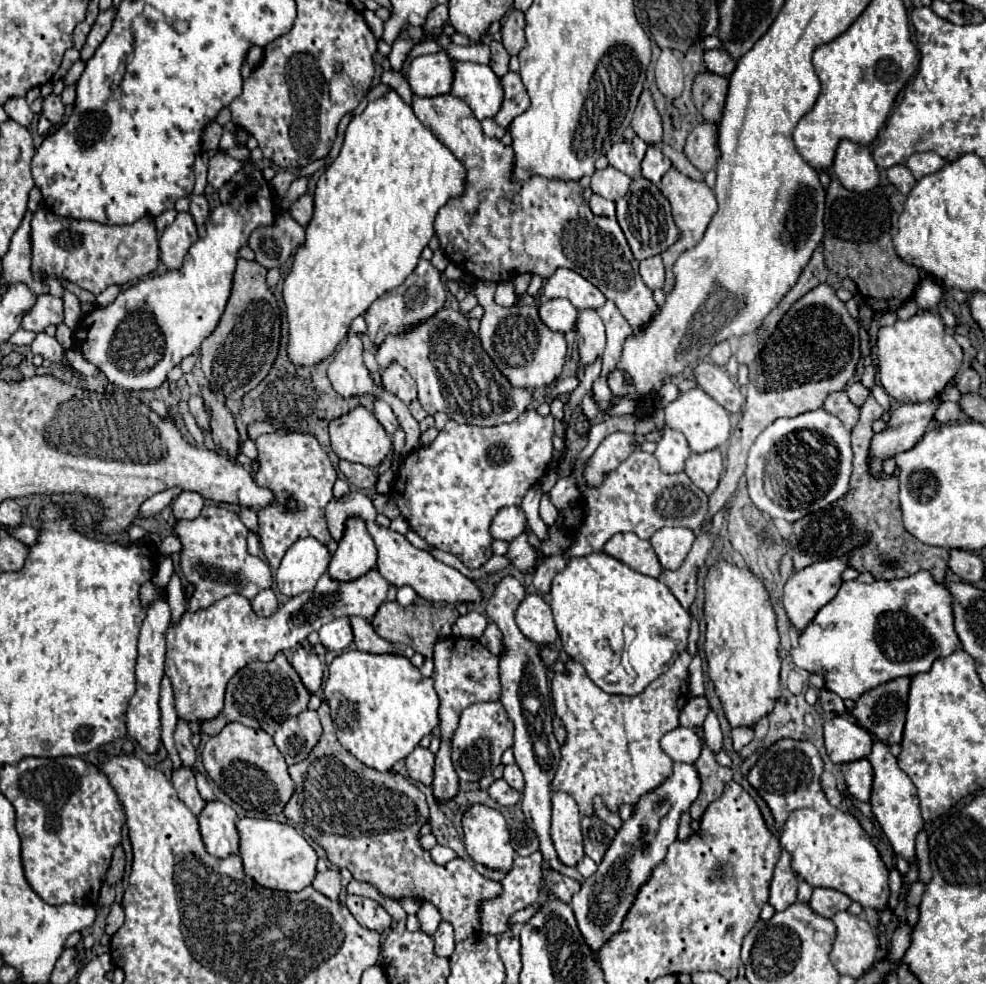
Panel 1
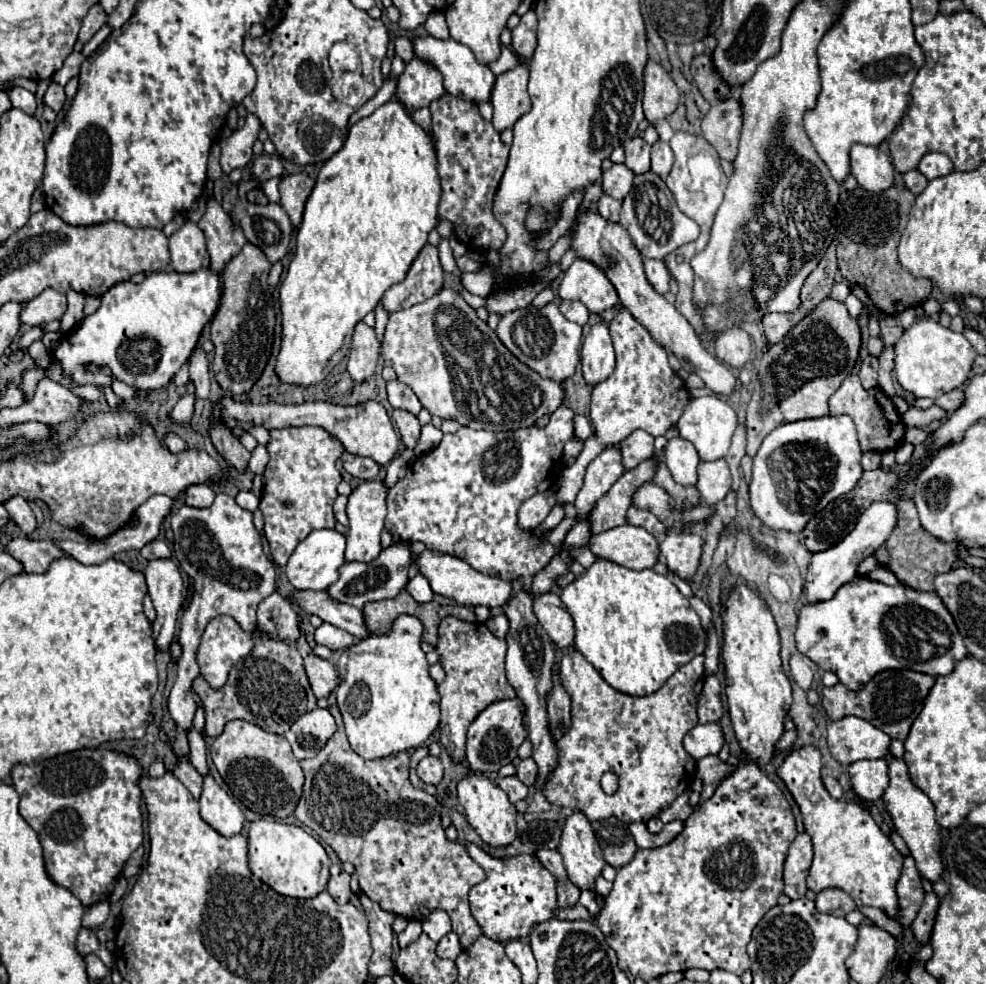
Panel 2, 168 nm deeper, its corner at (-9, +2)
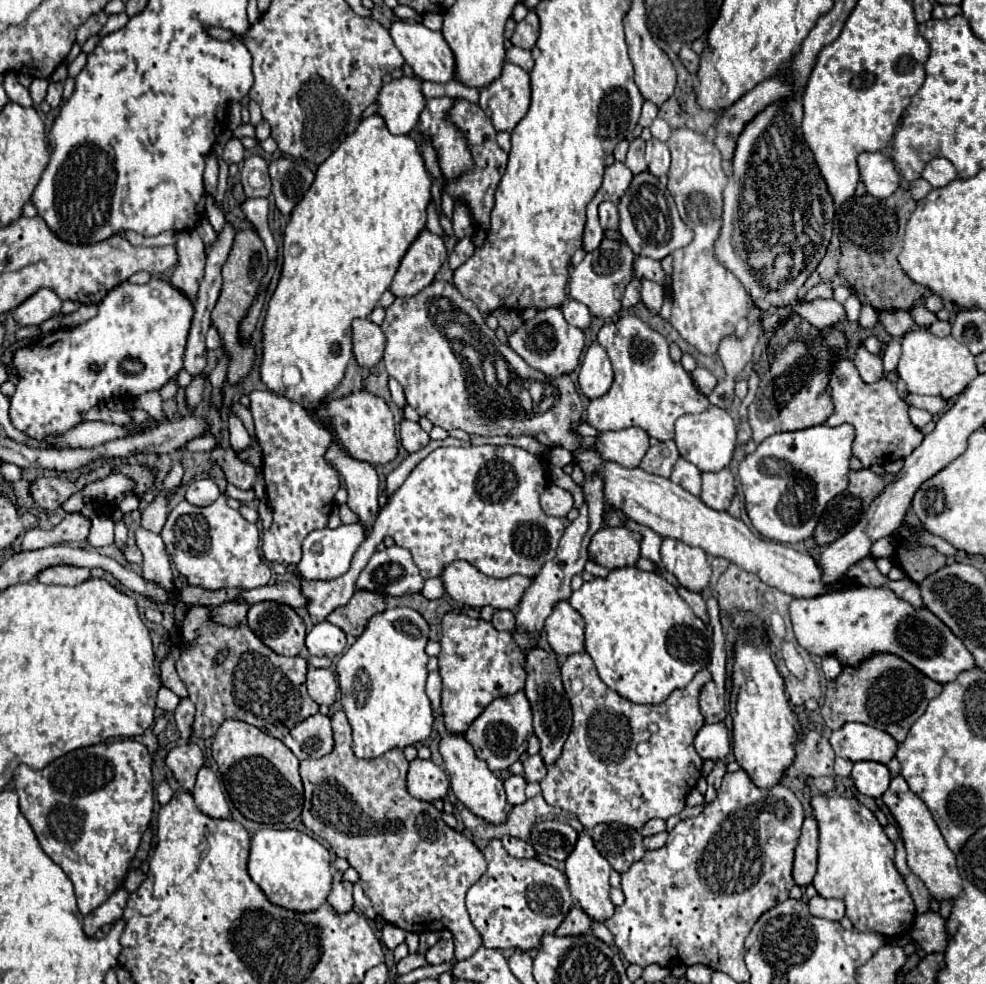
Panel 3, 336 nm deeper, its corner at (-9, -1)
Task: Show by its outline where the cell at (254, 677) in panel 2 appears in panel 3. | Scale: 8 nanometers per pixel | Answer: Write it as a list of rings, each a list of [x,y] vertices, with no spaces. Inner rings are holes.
[[[192,607],[182,623],[182,639],[192,645],[176,661],[176,671],[196,705],[196,737],[214,737],[226,719],[238,719],[282,739],[294,725],[318,713],[318,703],[306,691],[306,659],[274,653],[246,623],[238,629],[222,627],[208,621],[204,607]],[[222,647],[230,653],[222,665],[216,665],[214,657]]]

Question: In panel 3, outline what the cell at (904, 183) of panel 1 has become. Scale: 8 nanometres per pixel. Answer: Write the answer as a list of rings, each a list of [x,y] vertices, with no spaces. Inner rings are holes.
[[[916,179],[916,181],[910,183],[910,193],[912,193],[912,197],[916,201],[920,201],[922,197],[926,197],[930,193],[930,189],[932,189],[932,185],[926,179]]]

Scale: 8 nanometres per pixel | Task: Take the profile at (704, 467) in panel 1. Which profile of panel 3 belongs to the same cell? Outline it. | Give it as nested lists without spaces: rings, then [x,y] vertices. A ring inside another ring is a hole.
[[[728,467],[716,473],[702,473],[702,495],[700,499],[716,509],[726,511],[730,507],[730,501],[734,497],[734,475]]]

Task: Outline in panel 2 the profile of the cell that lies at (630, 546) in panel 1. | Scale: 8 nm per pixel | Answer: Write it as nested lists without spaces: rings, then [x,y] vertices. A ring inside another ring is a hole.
[[[630,524],[594,534],[590,538],[590,550],[598,558],[616,562],[632,570],[652,568],[658,562],[656,538],[644,528]]]

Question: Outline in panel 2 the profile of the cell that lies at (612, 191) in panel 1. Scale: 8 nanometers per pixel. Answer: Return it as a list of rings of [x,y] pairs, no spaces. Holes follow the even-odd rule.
[[[614,164],[610,170],[602,174],[604,194],[616,200],[622,200],[632,188],[632,178],[634,178],[634,172],[630,168],[626,168],[624,164]]]

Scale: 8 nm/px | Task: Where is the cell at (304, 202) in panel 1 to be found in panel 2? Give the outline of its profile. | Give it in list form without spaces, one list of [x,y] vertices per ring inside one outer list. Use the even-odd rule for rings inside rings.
[[[296,172],[296,174],[284,174],[280,178],[280,204],[286,210],[286,214],[290,216],[292,224],[298,226],[302,212],[304,212],[304,204],[308,200],[308,194],[314,188],[314,180],[310,174],[306,172]]]

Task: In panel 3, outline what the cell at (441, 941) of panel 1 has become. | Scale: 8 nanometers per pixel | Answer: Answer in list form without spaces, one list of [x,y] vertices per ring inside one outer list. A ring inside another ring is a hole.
[[[440,939],[434,947],[428,949],[426,953],[426,961],[430,965],[442,965],[442,963],[448,963],[448,961],[454,961],[454,941],[446,941],[446,939]]]

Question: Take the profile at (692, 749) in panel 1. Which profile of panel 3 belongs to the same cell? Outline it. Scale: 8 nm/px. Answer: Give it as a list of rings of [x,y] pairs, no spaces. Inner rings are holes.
[[[724,723],[704,725],[698,735],[694,737],[694,749],[696,753],[706,759],[724,759],[730,751],[730,739]]]

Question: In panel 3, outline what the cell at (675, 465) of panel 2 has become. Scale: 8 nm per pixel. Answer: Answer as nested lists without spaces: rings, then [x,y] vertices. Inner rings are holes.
[[[680,457],[676,461],[670,481],[684,487],[692,495],[700,495],[700,469],[696,465],[692,465],[690,461],[686,461],[684,457]]]

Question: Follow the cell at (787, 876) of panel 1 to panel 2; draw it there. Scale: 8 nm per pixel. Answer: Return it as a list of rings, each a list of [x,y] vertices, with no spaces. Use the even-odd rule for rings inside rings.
[[[800,832],[788,852],[784,864],[784,894],[792,900],[806,894],[806,876],[812,864],[812,838],[806,832]]]

